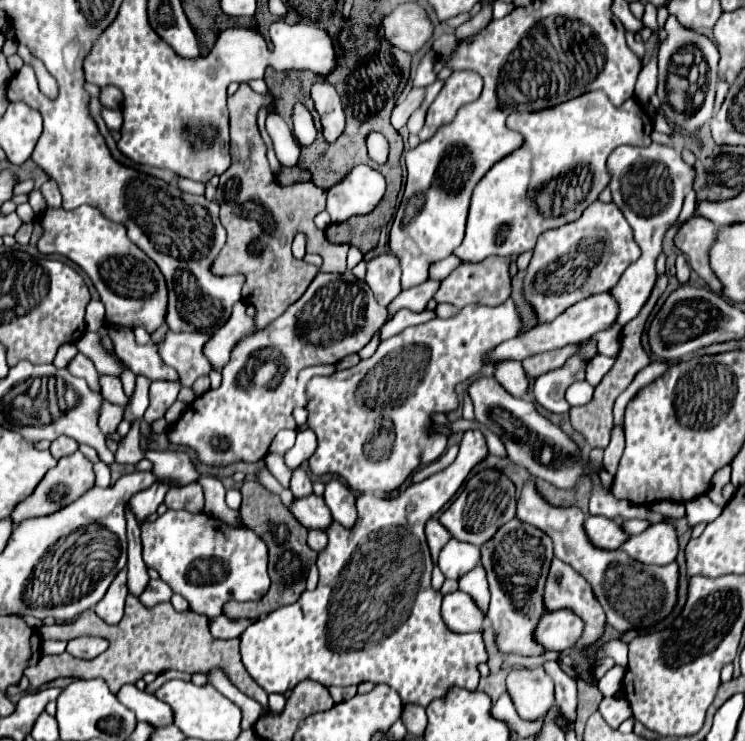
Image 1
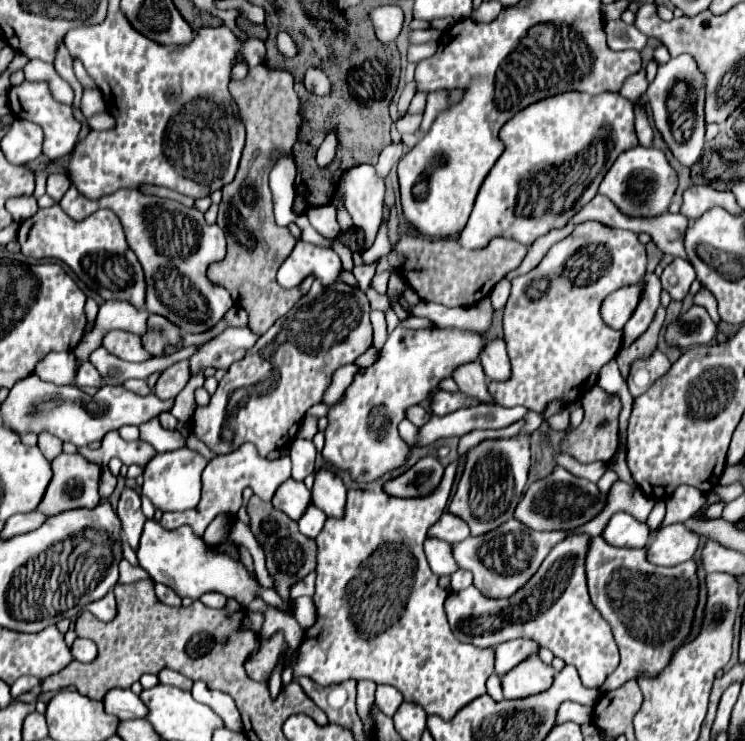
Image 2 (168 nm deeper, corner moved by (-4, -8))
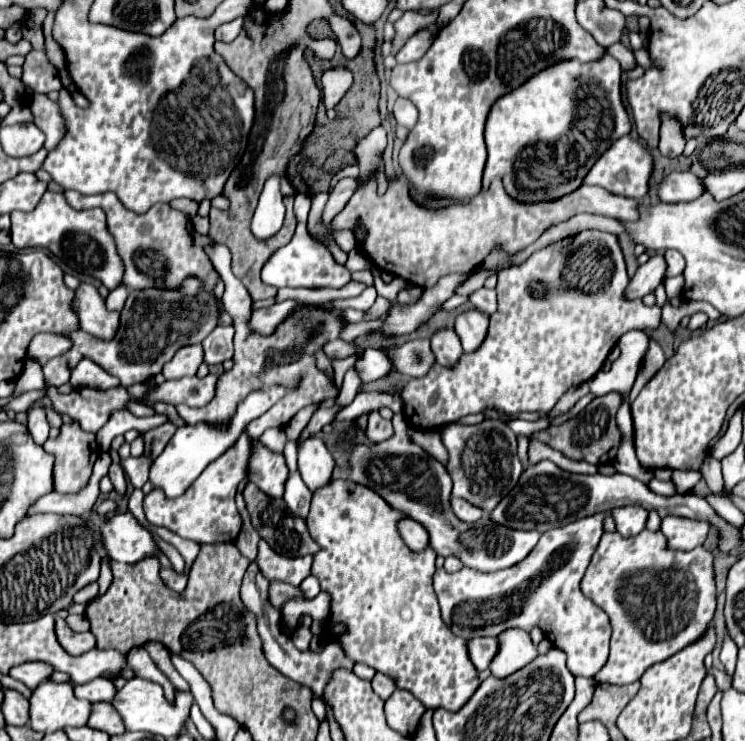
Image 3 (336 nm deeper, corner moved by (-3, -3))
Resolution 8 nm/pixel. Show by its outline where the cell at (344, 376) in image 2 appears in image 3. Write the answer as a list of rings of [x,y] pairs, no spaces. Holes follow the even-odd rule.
[[[366,349],[364,357],[356,363],[356,369],[360,373],[360,379],[368,383],[392,373],[396,367],[384,349]]]

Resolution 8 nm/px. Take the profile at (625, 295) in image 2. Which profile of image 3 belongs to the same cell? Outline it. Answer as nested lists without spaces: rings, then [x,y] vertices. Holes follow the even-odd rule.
[[[656,253],[648,259],[648,263],[640,265],[636,275],[632,277],[628,289],[626,289],[626,297],[628,299],[640,299],[648,293],[654,293],[654,289],[662,283],[664,279],[664,271],[666,271],[666,259],[664,255]]]

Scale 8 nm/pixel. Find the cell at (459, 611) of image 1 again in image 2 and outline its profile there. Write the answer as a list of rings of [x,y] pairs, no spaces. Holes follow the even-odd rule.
[[[569,536],[559,542],[539,572],[509,600],[489,600],[479,594],[475,586],[451,592],[445,600],[445,612],[453,634],[461,642],[475,646],[497,646],[513,638],[533,638],[543,648],[549,648],[557,658],[573,664],[587,688],[601,688],[607,676],[619,664],[619,650],[613,640],[609,624],[591,602],[585,582],[585,554],[589,536]],[[497,620],[497,628],[495,622]]]

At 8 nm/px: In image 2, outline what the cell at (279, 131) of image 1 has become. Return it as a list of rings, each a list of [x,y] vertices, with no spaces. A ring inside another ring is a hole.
[[[283,152],[271,168],[269,186],[275,202],[275,222],[285,226],[285,222],[293,222],[293,198],[295,198],[295,176],[297,164],[291,152]]]

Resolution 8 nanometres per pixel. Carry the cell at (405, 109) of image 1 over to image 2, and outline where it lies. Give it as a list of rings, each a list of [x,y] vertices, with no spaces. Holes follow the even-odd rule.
[[[393,140],[379,156],[379,162],[377,162],[377,172],[381,176],[387,176],[389,170],[399,162],[399,158],[403,156],[403,142],[401,140]]]

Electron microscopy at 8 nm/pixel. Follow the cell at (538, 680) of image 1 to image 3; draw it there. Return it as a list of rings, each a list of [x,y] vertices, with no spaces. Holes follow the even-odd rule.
[[[520,629],[500,633],[498,643],[500,643],[500,651],[496,653],[496,659],[492,659],[490,663],[490,671],[498,679],[508,677],[510,673],[522,669],[538,655],[538,649],[532,643],[530,635]]]

